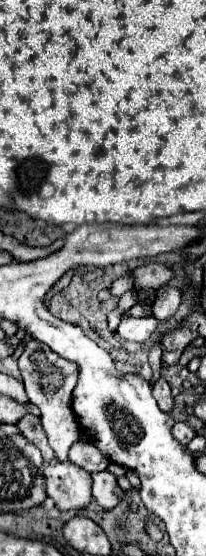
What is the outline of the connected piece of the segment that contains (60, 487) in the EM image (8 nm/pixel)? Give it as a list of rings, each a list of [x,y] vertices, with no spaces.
[[[53,459],[43,469],[47,481],[47,495],[55,501],[57,509],[85,509],[91,501],[91,485],[93,479],[87,471],[73,465],[71,461],[63,463]]]

